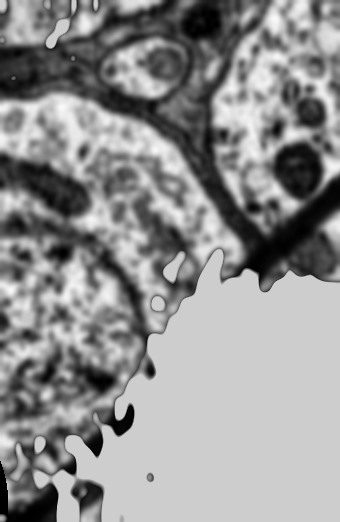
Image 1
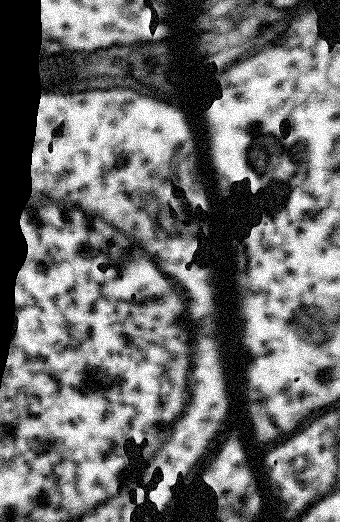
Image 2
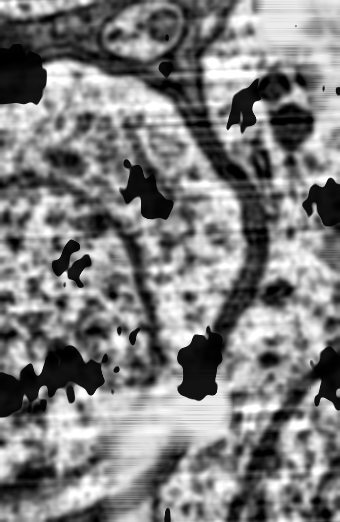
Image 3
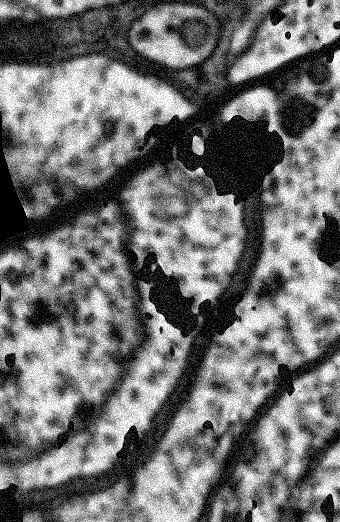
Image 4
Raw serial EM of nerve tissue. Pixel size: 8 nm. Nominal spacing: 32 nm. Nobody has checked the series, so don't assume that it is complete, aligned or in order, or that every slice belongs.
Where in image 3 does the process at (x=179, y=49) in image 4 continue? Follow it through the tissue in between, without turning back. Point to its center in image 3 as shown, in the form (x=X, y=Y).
(x=143, y=32)

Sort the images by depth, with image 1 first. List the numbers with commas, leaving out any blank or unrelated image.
1, 3, 4, 2

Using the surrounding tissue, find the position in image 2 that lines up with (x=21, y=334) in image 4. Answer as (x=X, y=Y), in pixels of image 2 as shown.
(x=67, y=402)

